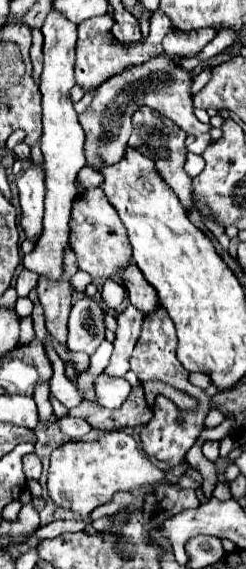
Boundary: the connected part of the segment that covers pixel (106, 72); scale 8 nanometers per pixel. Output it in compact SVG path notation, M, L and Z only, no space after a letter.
M95 17L87 19L79 25L79 41L77 41L77 63L75 63L75 81L77 85L87 93L91 89L97 89L103 81L107 81L113 75L119 75L123 69L131 65L141 65L143 61L149 61L151 57L165 55L163 45L151 45L145 41L139 41L135 45L121 45L111 39L111 27L113 17Z

